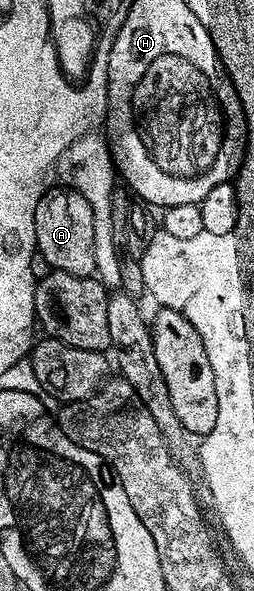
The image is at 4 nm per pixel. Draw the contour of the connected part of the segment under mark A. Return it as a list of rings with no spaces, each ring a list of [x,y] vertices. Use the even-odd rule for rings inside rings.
[[[54,188],[39,200],[35,208],[37,254],[45,257],[46,267],[71,272],[71,276],[92,278],[97,272],[95,220],[91,204],[77,190]]]

